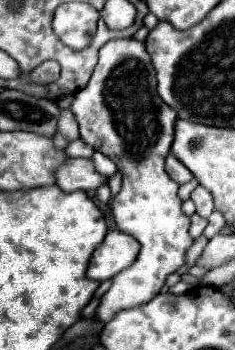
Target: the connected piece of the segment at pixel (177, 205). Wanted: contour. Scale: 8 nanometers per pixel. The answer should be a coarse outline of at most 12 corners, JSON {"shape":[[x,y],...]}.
{"shape":[[109,40],[71,112],[123,176],[139,244],[93,316],[157,296],[193,244],[165,172],[177,112],[145,44]]}

